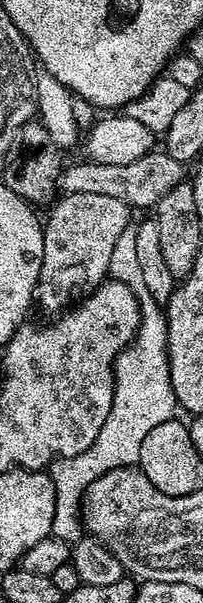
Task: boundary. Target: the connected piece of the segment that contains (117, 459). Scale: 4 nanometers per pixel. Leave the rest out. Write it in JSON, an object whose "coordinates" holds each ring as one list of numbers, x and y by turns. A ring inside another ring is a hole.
{"coordinates":[[124,276,118,281,126,284,138,300,138,331,114,359,112,406,104,426,100,426,100,434,96,434,96,442,92,442,92,446,88,446,88,450,78,456,69,457,67,464,70,465,66,468,66,476,62,472,53,473,56,490,53,535,58,537,69,537,70,519,77,514,81,504,83,507,84,493,90,484,112,470,137,465,140,446,144,444,148,432,171,419,175,415,174,408,179,407,170,384,170,359,166,353,166,314,163,305,158,304,152,294,148,294,148,286,136,284,132,278]]}

